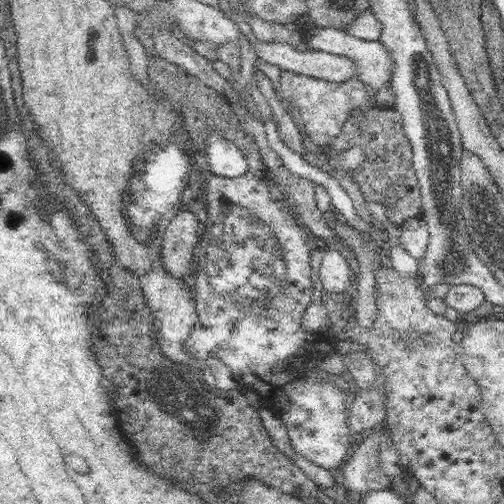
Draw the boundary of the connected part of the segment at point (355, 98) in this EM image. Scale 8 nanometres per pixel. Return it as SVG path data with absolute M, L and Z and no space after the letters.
M282 71L280 78L280 99L285 105L298 109L309 137L308 143L314 143L314 149L321 150L332 143L342 134L346 120L352 111L364 107L371 102L371 92L358 79L351 79L344 83L329 82L312 76L296 74L291 71Z

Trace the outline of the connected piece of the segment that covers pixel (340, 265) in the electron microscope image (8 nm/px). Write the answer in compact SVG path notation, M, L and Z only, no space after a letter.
M334 244L324 245L323 250L324 254L318 272L320 284L324 292L345 294L353 270L350 269L348 262Z

